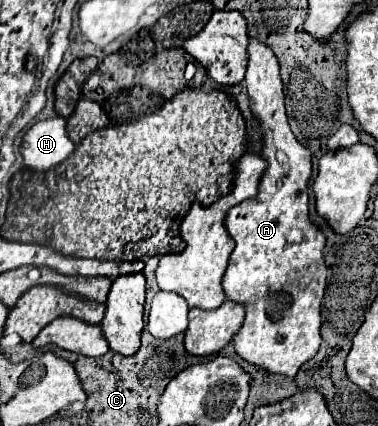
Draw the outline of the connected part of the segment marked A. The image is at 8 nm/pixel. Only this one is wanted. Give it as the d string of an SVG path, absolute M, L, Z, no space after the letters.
M250 39L250 45L248 45L248 65L246 65L244 83L250 97L252 117L258 121L258 127L262 133L260 155L264 157L268 165L264 175L260 177L258 195L238 203L224 217L226 231L234 239L236 247L230 255L230 263L222 279L222 289L230 301L240 303L246 309L244 323L238 329L238 333L232 337L234 351L244 361L258 365L266 373L294 377L298 369L302 367L302 363L310 361L316 355L320 347L320 339L322 339L320 337L320 325L322 325L320 305L324 299L324 289L326 289L326 267L324 267L322 251L326 245L326 237L308 219L308 181L312 175L312 161L310 161L310 151L302 147L290 131L286 109L284 109L284 91L282 91L278 61L266 45L254 39Z

